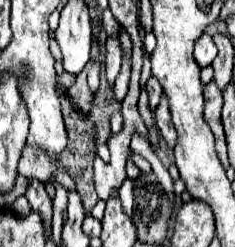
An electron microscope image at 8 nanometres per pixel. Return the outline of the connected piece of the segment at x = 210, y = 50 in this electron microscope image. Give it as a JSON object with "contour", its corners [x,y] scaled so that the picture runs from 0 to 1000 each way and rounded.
{"contour":[[[872,134],[838,174],[830,174],[830,247],[847,271],[881,271],[906,255],[923,223],[923,190],[906,174],[906,158]]]}

